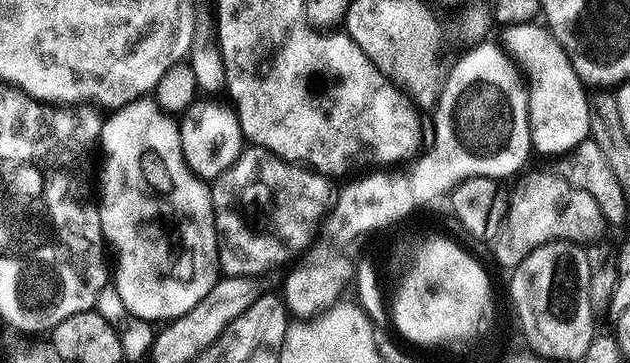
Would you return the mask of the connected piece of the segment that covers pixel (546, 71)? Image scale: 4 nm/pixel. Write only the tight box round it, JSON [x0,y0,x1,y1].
[501,22,590,157]

